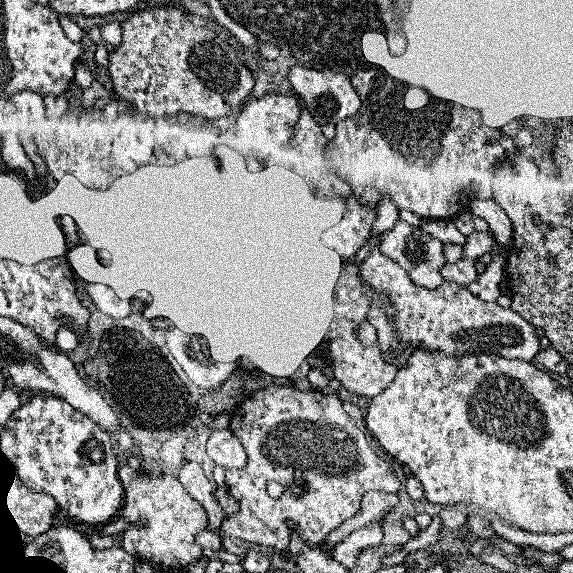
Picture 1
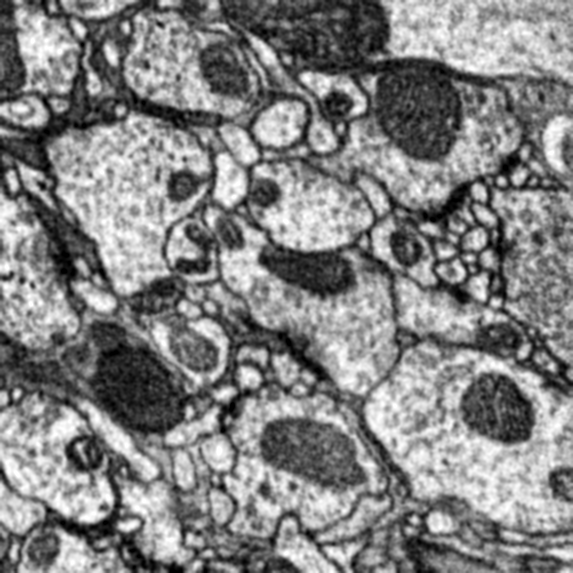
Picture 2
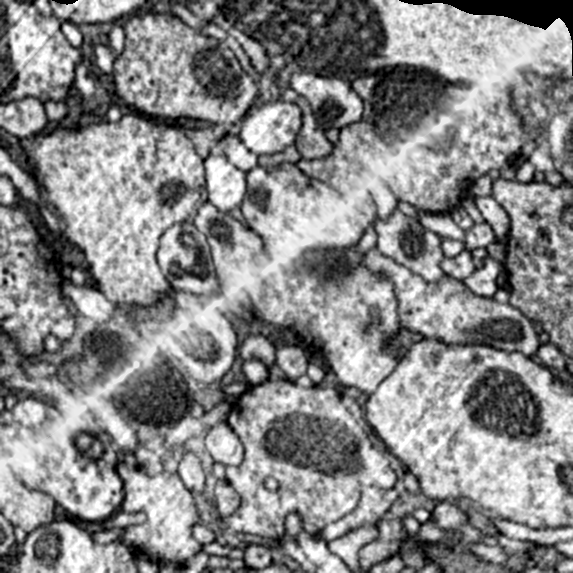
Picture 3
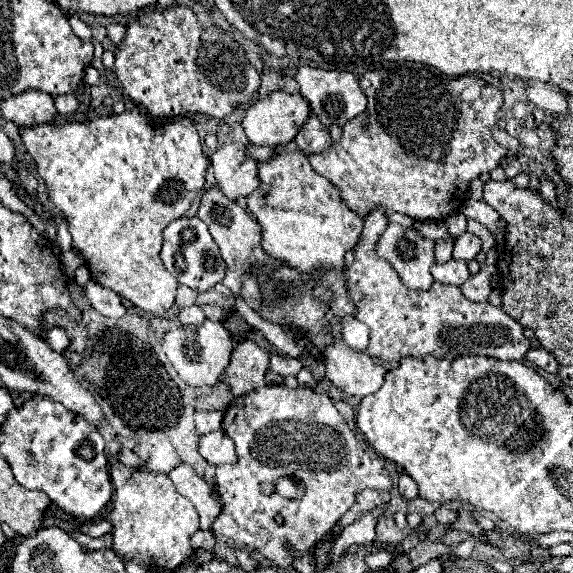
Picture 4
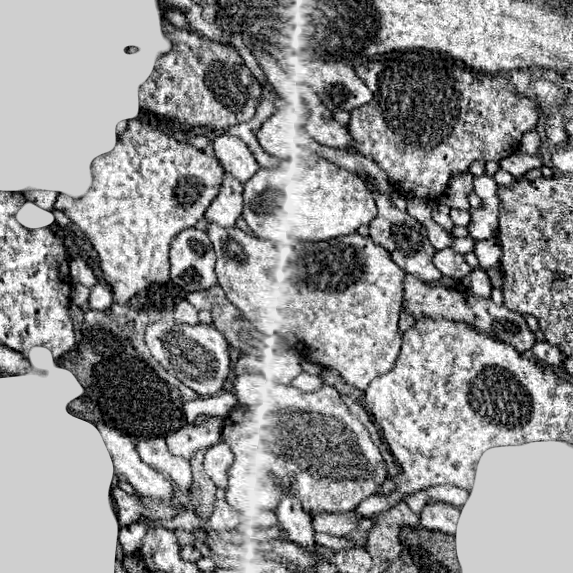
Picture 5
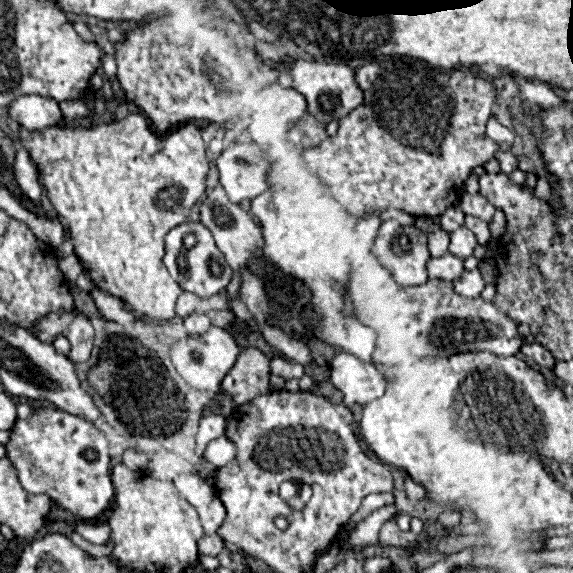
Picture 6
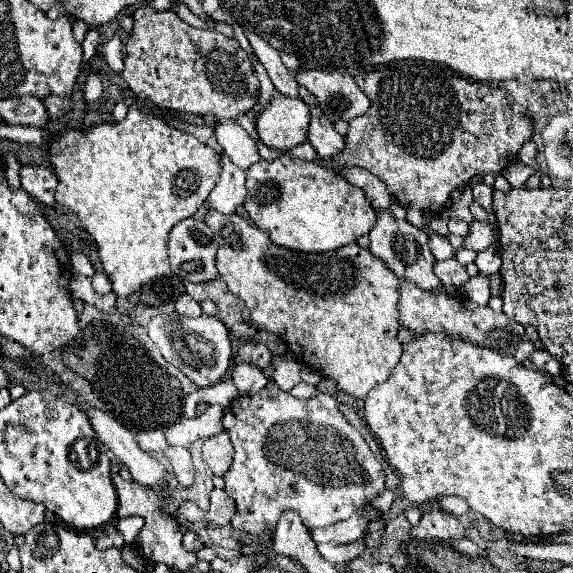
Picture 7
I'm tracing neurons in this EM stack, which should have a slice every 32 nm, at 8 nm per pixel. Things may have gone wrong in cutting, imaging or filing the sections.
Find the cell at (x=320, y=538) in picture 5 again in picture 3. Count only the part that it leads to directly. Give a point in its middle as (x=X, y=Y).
(x=348, y=548)

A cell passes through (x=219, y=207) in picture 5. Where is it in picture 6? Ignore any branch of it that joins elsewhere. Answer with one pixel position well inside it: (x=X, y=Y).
(x=242, y=174)

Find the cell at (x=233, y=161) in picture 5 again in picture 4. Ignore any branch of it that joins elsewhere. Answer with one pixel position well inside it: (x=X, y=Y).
(x=260, y=154)

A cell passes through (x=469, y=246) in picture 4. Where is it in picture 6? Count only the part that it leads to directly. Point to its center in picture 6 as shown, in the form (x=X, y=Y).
(x=463, y=242)

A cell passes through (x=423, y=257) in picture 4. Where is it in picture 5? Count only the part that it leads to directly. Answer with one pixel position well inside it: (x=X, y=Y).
(x=406, y=239)

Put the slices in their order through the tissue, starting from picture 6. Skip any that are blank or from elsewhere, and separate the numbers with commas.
6, 4, 1, 3, 2, 7, 5

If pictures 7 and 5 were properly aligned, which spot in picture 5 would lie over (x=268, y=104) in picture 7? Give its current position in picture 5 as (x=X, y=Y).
(x=269, y=114)

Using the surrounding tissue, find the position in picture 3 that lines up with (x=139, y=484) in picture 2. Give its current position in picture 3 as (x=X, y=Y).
(x=145, y=479)

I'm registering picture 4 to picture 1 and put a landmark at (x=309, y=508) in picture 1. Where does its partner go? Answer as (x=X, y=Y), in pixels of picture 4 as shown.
(x=301, y=508)

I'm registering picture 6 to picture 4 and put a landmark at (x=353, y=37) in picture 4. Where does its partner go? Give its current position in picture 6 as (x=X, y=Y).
(x=349, y=31)

